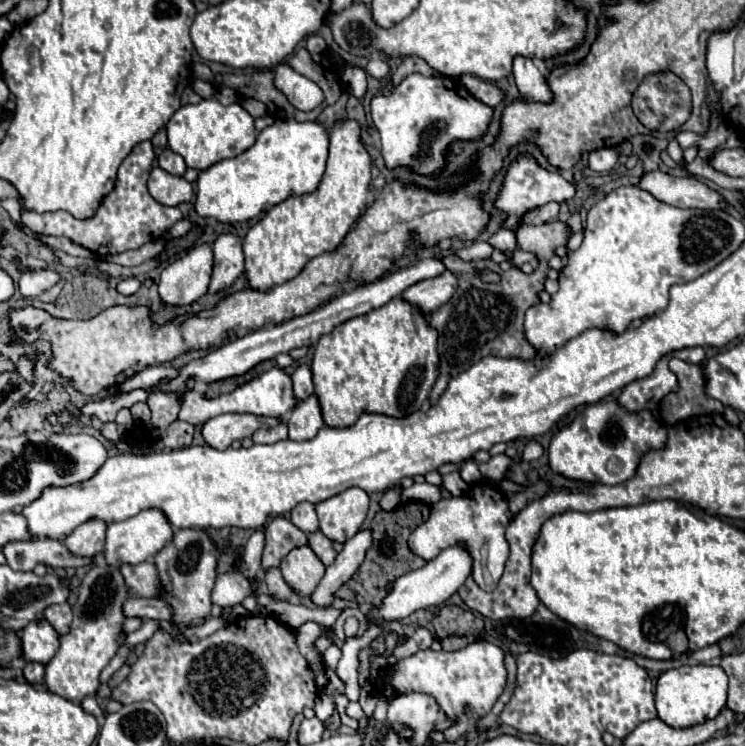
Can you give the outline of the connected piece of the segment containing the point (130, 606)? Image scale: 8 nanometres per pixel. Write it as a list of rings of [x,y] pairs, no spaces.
[[[132,597],[126,603],[124,613],[128,617],[140,617],[140,619],[162,619],[162,621],[170,621],[172,619],[172,607],[164,599]]]

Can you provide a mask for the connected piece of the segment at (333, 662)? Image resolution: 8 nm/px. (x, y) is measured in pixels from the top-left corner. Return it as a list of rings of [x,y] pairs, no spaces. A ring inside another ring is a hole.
[[[332,645],[332,647],[330,647],[326,653],[324,653],[326,667],[328,667],[328,669],[332,669],[332,671],[336,671],[336,665],[338,665],[340,657],[342,657],[342,651],[340,651],[340,647],[338,647],[338,645]]]

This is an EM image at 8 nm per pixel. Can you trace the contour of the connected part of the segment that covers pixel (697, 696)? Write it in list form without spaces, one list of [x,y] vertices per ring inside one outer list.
[[[684,665],[664,671],[656,683],[658,717],[670,727],[698,725],[710,717],[716,717],[718,709],[726,707],[726,689],[728,689],[728,677],[722,667]]]

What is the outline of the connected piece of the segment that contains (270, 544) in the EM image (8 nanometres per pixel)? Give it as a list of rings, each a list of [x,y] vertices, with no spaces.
[[[274,517],[266,527],[266,547],[262,555],[262,567],[264,569],[278,567],[282,557],[286,557],[290,549],[306,543],[308,543],[306,535],[296,525],[292,525],[292,521],[284,517]]]

